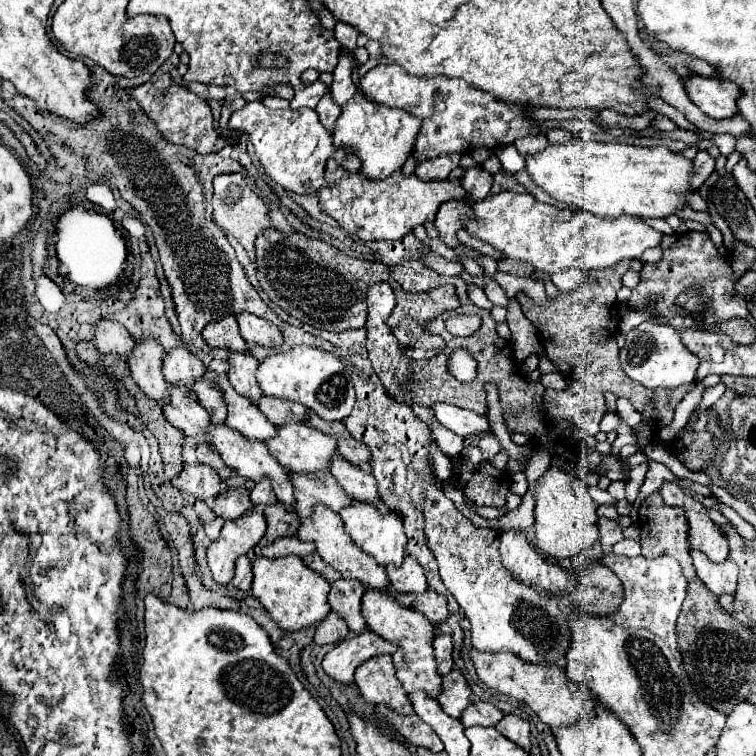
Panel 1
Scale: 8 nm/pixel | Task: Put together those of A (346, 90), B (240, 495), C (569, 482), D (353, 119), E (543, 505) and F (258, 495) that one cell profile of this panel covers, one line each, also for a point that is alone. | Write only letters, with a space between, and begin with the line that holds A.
A
B
C E
D
F

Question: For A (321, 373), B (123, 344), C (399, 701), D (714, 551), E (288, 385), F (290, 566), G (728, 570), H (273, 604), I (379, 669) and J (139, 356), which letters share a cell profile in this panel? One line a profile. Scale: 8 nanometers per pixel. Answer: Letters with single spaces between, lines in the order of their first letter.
A E
B
C I
D
F H
G
J

